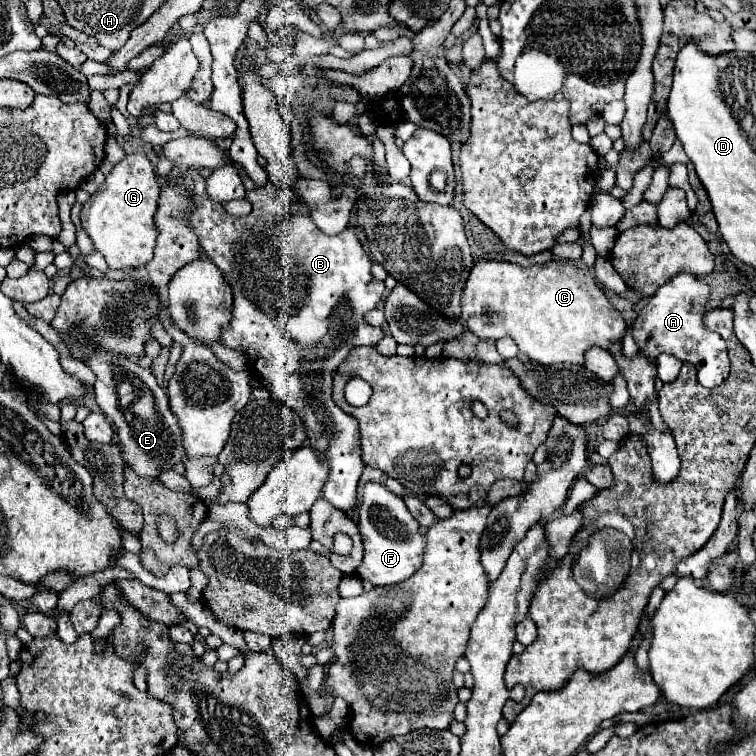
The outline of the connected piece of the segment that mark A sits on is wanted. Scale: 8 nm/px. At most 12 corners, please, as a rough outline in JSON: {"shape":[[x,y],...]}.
{"shape":[[678,274],[658,288],[630,332],[650,360],[668,352],[716,388],[730,362],[702,326],[710,288]]}

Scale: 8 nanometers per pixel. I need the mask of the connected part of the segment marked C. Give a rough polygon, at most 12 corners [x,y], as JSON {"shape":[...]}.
{"shape":[[476,258],[462,322],[582,364],[626,322],[576,266]]}

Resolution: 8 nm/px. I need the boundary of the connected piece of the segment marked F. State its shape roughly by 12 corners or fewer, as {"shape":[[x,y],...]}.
{"shape":[[366,482],[356,574],[398,584],[420,568],[426,538],[400,496]]}

